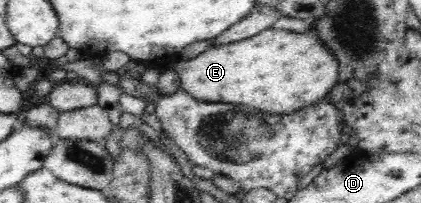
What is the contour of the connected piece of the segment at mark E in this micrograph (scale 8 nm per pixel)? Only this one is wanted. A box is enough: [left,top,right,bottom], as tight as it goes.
[166,26,340,114]

